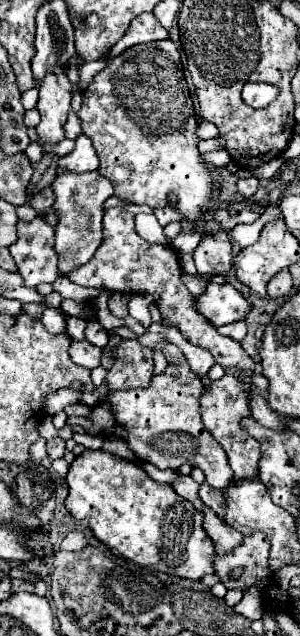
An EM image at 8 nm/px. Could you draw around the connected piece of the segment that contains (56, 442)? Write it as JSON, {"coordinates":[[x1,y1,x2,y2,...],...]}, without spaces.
{"coordinates":[[53,437,51,441,47,441,47,453,51,459,59,459,65,455,65,441,61,437]]}

